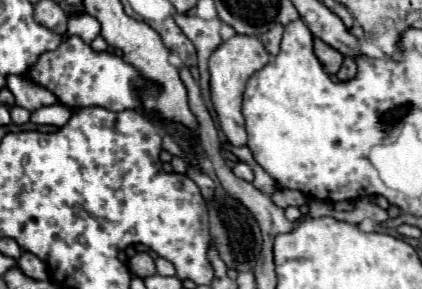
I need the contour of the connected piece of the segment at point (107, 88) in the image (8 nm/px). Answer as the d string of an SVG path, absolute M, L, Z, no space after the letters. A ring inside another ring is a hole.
M70 36L64 40L54 52L44 52L38 62L28 72L34 82L42 84L50 92L58 96L62 104L68 108L84 108L84 106L104 106L112 112L120 110L140 110L138 88L144 84L142 76L126 64L120 56L110 52L94 52L86 42L78 36Z

